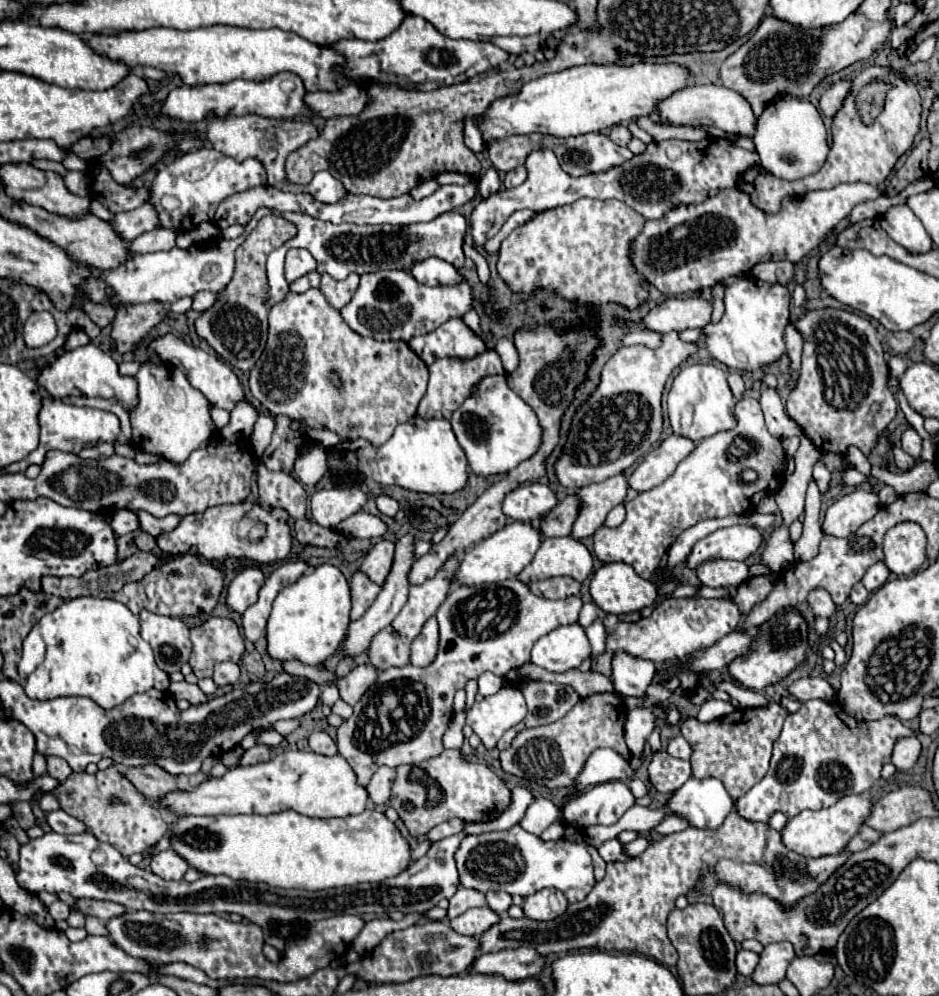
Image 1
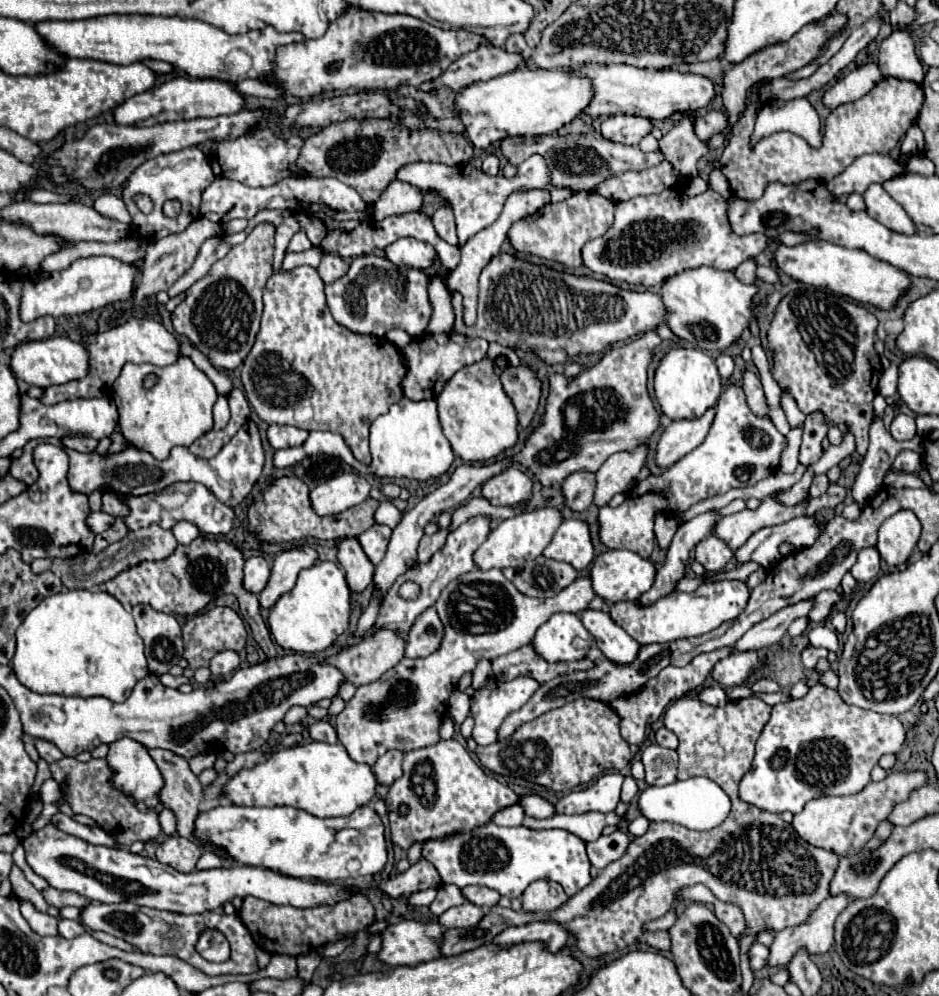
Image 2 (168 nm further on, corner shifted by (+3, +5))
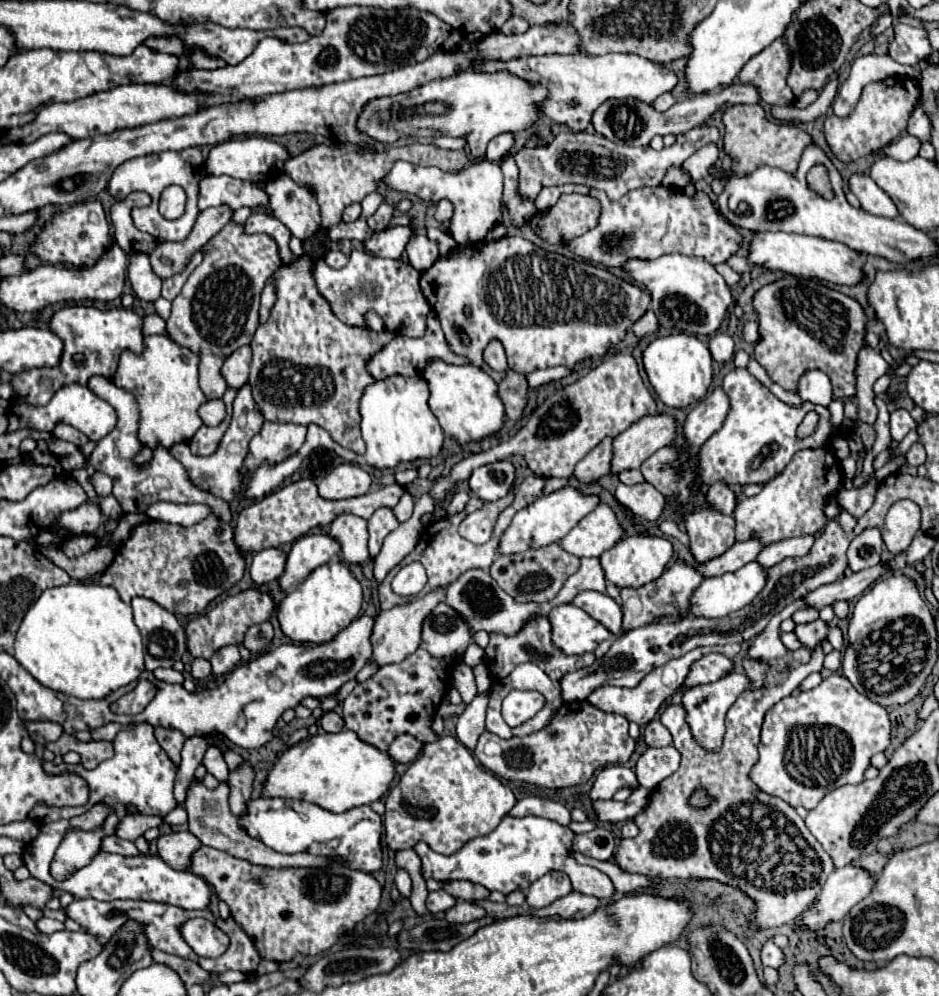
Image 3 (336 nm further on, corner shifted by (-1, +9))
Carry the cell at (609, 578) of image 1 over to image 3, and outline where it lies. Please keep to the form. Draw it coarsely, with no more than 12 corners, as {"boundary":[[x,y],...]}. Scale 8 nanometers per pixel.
{"boundary":[[641,534],[603,552],[607,582],[641,588],[665,572],[673,546]]}

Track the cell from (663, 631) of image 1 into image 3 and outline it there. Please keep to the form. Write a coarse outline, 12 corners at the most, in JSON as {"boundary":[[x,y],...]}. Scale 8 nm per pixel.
{"boundary":[[757,562],[703,578],[689,614],[721,618],[753,602],[767,574]]}

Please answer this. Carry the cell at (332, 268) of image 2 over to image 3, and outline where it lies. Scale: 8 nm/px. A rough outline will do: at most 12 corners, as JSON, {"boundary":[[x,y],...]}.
{"boundary":[[331,250],[325,264],[331,268],[343,268],[347,256],[341,250]]}

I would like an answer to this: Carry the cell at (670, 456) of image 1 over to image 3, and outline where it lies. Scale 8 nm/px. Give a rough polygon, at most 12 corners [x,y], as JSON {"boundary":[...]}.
{"boundary":[[715,388],[687,414],[685,442],[697,450],[721,428],[727,394]]}

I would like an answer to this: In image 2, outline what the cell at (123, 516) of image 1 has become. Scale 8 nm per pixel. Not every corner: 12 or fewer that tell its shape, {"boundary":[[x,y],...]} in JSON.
{"boundary":[[89,512],[87,526],[93,534],[113,524],[105,512]]}

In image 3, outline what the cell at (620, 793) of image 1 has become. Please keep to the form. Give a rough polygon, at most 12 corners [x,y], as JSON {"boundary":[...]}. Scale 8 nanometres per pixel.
{"boundary":[[607,766],[589,792],[591,800],[611,800],[623,786],[637,788],[633,770]]}

